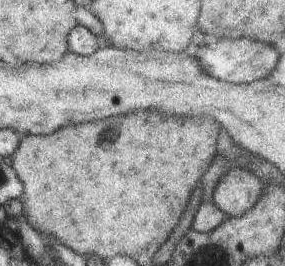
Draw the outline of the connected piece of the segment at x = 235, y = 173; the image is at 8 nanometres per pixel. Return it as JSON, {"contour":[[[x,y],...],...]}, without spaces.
{"contour":[[[236,166],[215,182],[209,198],[224,214],[235,217],[247,213],[259,201],[263,191],[263,180],[250,169]]]}

